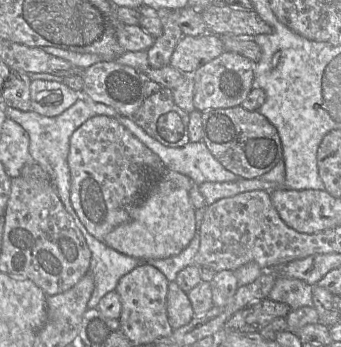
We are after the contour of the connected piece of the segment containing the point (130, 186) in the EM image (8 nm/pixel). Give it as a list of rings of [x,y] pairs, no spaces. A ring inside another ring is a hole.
[[[93,116],[74,131],[68,164],[71,204],[88,232],[102,242],[115,227],[130,220],[133,209],[146,196],[148,184],[161,174],[188,191],[196,210],[207,206],[199,185],[186,175],[167,170],[161,158],[114,117]]]

